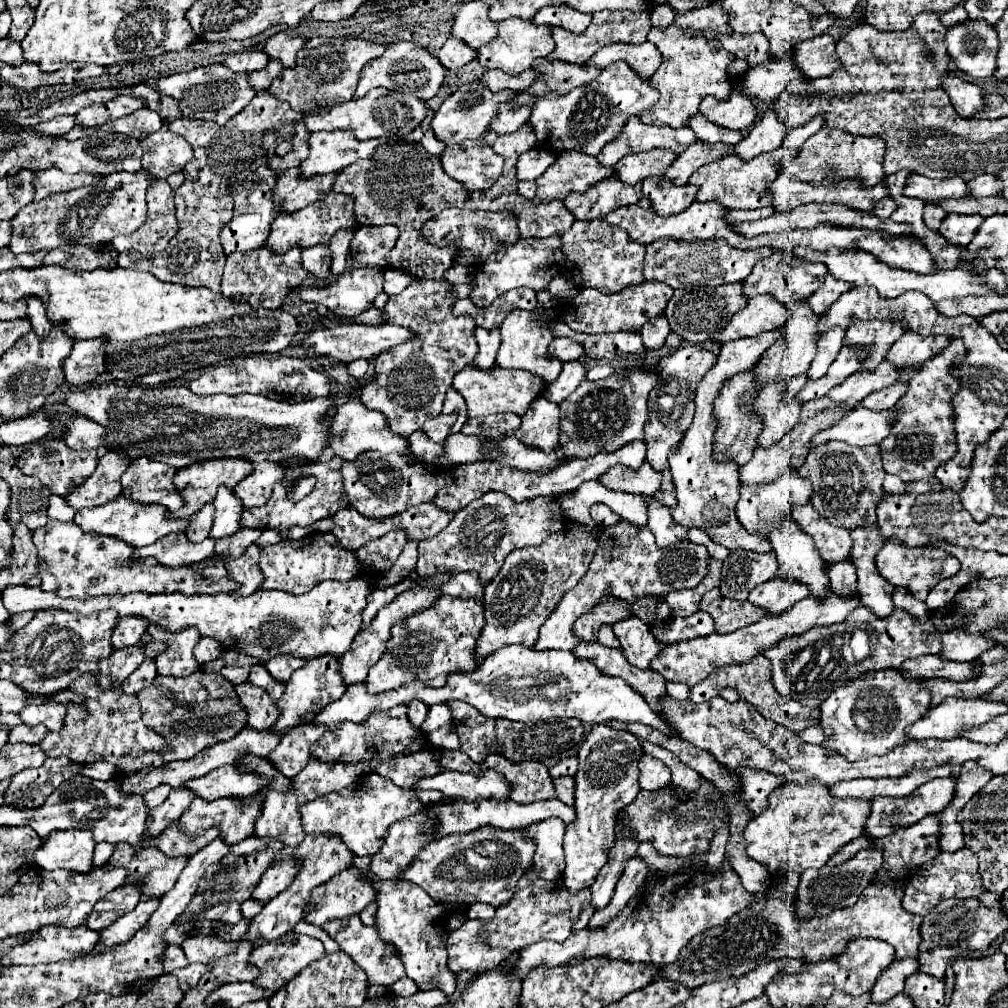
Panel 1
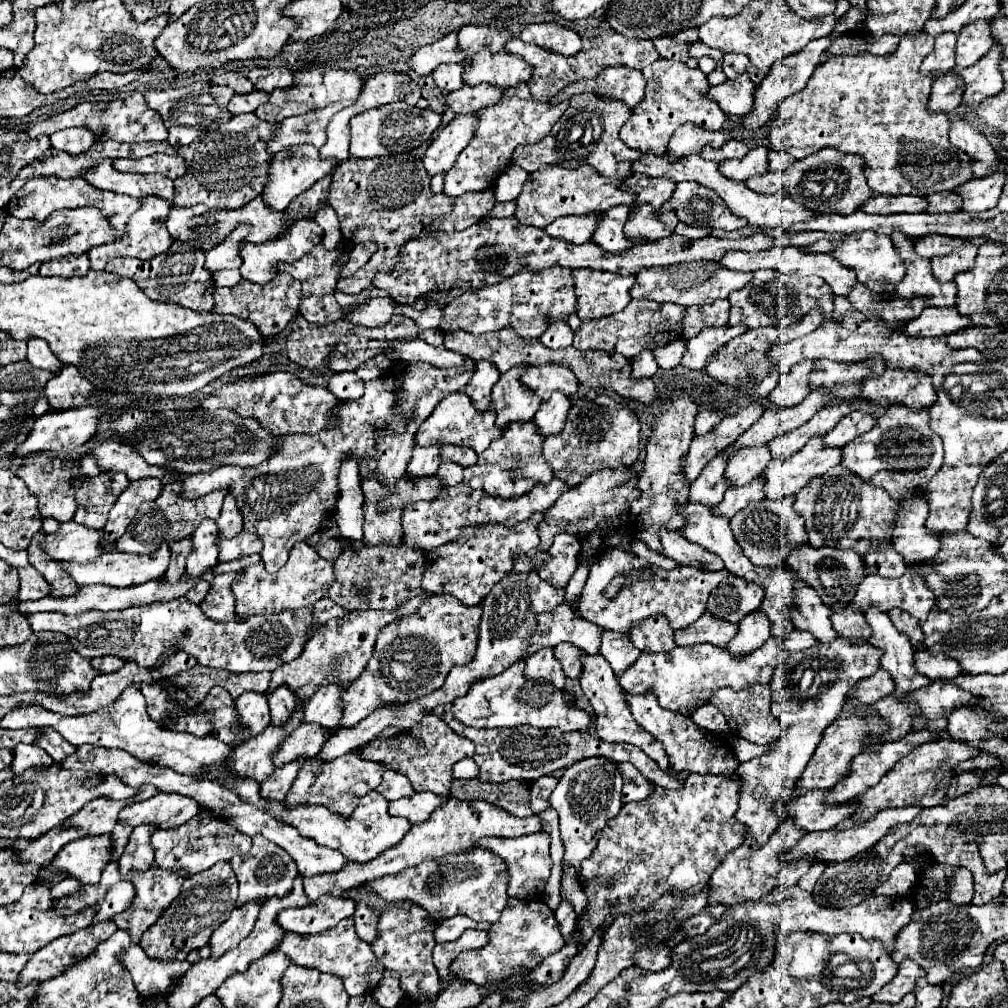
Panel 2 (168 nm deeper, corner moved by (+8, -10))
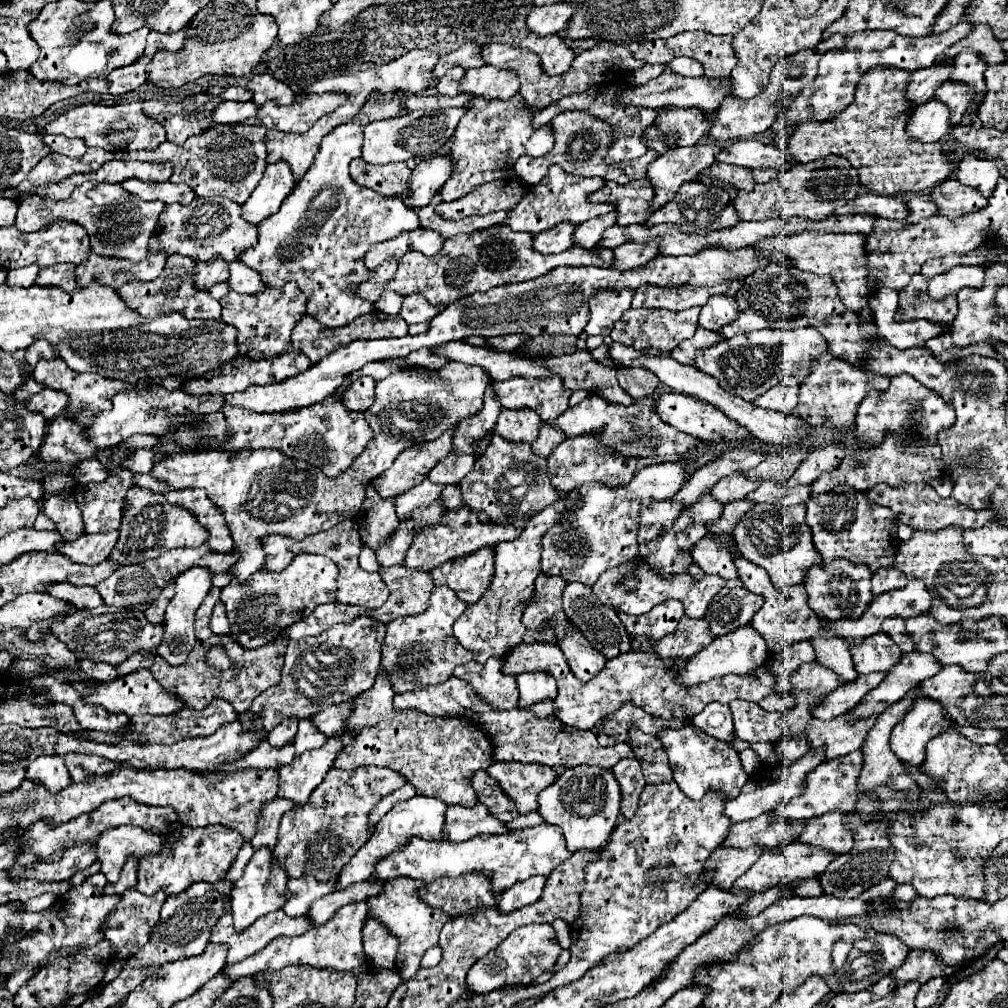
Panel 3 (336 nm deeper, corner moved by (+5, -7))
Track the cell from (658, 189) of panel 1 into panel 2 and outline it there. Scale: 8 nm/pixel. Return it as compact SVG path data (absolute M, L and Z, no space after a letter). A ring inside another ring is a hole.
M646 205L646 209L638 209L638 213L634 213L634 217L626 221L624 233L630 241L634 241L636 237L642 237L644 241L658 241L672 235L676 225L678 219L674 217L674 213L664 213L662 217L656 217L650 205Z

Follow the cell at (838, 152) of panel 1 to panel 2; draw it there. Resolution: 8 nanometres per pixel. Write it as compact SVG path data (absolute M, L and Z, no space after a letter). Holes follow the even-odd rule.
M822 149L802 161L790 165L784 173L764 173L762 177L752 177L746 187L758 193L786 193L794 197L796 203L818 213L838 213L848 215L858 211L858 205L872 197L870 187L864 179L862 159L856 155L838 153L838 149Z

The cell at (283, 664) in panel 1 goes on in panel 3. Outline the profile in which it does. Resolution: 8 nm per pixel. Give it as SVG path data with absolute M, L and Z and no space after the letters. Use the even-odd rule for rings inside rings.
M285 718L285 722L279 722L267 736L271 746L283 746L289 740L293 740L297 734L297 720L295 718Z

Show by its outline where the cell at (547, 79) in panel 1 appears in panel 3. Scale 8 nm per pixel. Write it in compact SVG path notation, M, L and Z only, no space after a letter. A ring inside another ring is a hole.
M513 96L509 102L485 102L485 98L473 98L453 134L453 174L441 188L443 202L463 198L479 184L505 178L505 174L513 170L515 160L523 154L547 154L553 148L553 130L549 130L549 124L541 126L541 130L533 130L531 122L533 110L525 106L521 96Z

